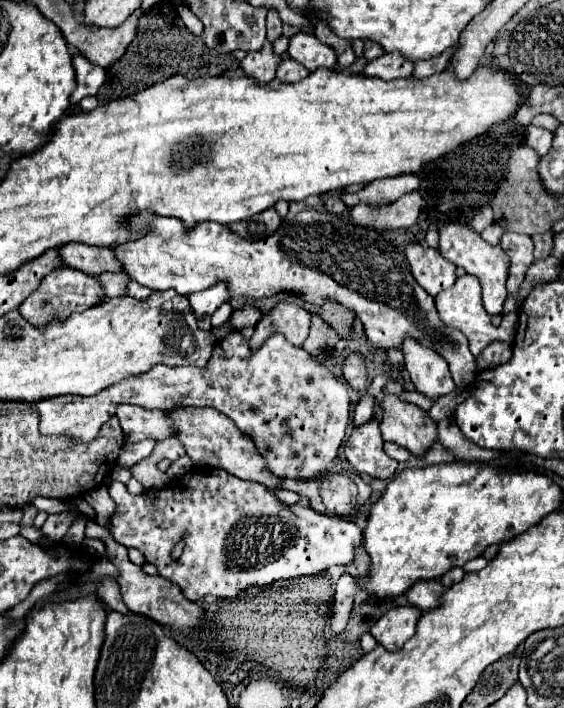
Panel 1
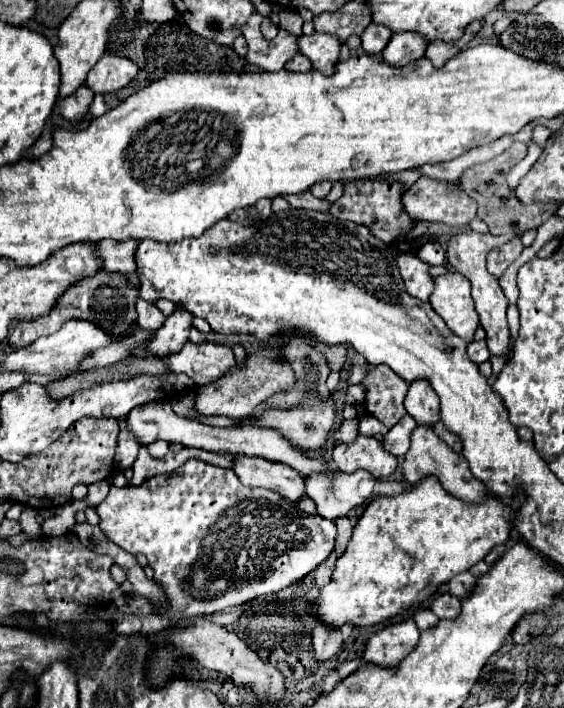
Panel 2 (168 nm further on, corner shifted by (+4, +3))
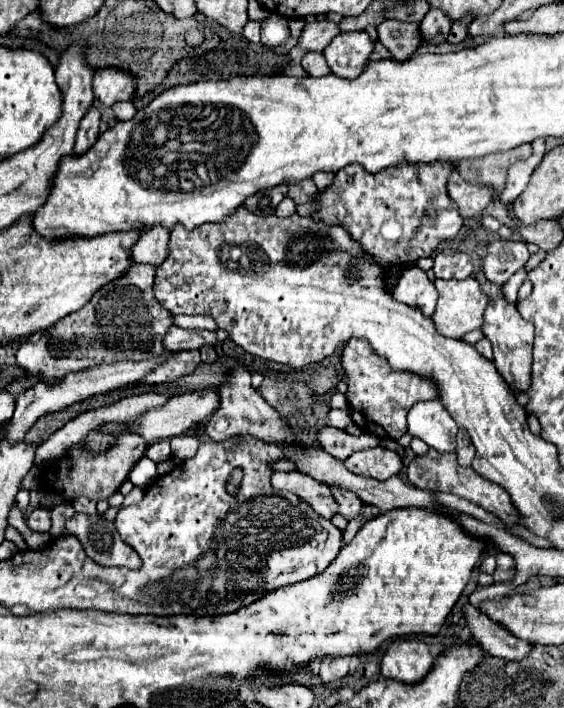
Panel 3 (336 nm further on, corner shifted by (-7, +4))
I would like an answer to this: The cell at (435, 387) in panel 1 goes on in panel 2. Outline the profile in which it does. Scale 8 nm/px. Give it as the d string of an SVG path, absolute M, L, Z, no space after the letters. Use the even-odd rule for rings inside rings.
M412 381L404 405L418 425L432 427L440 419L440 399L432 393L432 385L428 385L428 381Z

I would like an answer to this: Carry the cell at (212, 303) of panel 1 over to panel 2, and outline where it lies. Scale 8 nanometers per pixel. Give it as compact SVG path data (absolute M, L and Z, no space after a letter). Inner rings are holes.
M176 305L174 313L166 317L164 325L158 329L158 333L156 333L154 341L148 345L148 349L160 357L180 351L184 341L188 339L192 321L194 321L194 315Z

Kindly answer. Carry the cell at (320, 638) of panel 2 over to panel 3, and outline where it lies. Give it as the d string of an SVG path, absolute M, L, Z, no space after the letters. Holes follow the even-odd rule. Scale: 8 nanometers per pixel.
M325 658L319 666L319 678L323 684L333 684L345 678L349 672L349 658Z

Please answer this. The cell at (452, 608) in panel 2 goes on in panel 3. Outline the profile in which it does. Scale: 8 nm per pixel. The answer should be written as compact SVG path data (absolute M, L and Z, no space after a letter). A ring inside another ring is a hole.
M467 604L465 612L467 612L467 622L469 622L473 636L479 640L481 648L485 652L489 652L491 656L499 656L509 662L519 662L531 654L531 650L533 650L531 642L519 640L513 634L505 632L503 626L489 620L475 606Z

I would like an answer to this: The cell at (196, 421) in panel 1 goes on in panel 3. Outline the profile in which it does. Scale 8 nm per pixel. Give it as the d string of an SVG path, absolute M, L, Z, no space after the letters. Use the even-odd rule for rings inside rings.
M275 472L271 476L271 484L275 490L289 490L305 500L319 516L331 520L339 514L335 498L327 484L317 482L315 478L301 472Z

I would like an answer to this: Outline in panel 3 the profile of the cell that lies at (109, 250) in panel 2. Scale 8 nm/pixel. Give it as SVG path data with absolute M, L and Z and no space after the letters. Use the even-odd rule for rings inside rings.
M151 228L143 232L139 242L133 246L133 262L159 266L167 258L169 232L167 228Z

